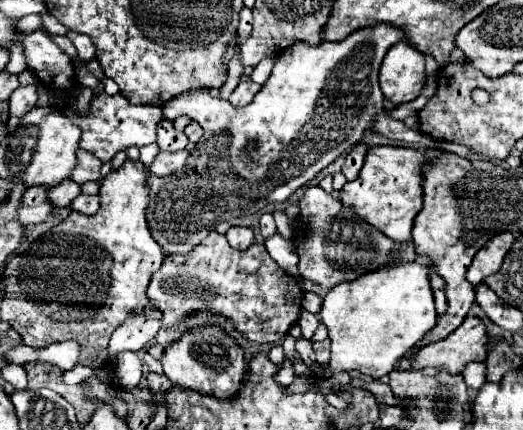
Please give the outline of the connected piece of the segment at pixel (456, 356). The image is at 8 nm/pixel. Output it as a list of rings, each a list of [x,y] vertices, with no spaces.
[[[469,314],[447,338],[419,348],[411,358],[411,368],[423,370],[425,366],[433,366],[445,368],[451,374],[461,374],[469,362],[485,362],[485,344],[485,324],[477,316]]]

